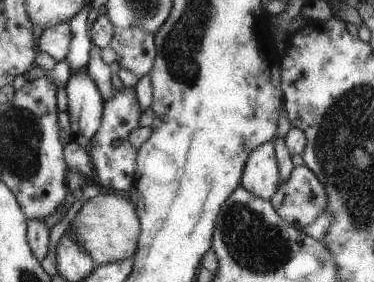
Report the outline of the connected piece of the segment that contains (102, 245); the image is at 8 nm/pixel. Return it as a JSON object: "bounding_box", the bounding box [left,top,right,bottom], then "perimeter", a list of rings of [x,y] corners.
{"bounding_box":[64,191,140,265],"perimeter":[[[102,191],[84,203],[64,234],[74,234],[76,242],[92,256],[95,265],[104,265],[133,256],[138,247],[140,230],[140,220],[126,194]]]}

